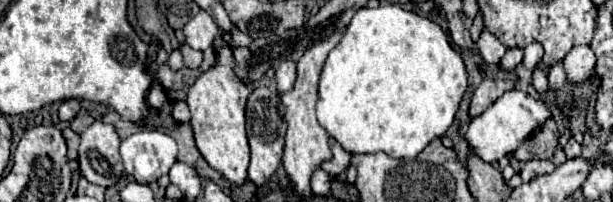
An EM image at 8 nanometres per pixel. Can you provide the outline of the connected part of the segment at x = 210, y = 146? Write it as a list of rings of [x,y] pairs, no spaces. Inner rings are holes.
[[[222,31],[220,45],[216,49],[216,63],[208,71],[204,71],[196,79],[196,83],[188,89],[186,103],[192,113],[190,125],[194,129],[196,145],[202,157],[208,161],[210,167],[220,171],[234,185],[242,185],[248,177],[250,149],[246,139],[246,125],[244,125],[244,107],[248,95],[250,95],[250,87],[234,75],[232,37],[230,33]]]

